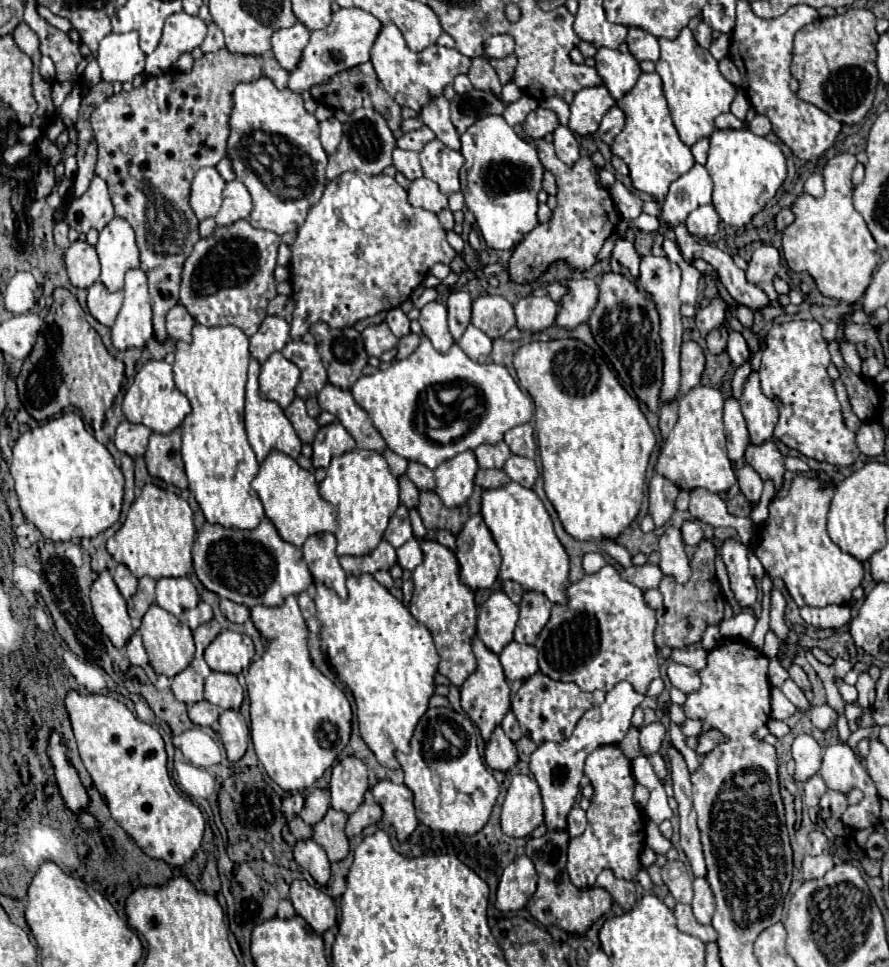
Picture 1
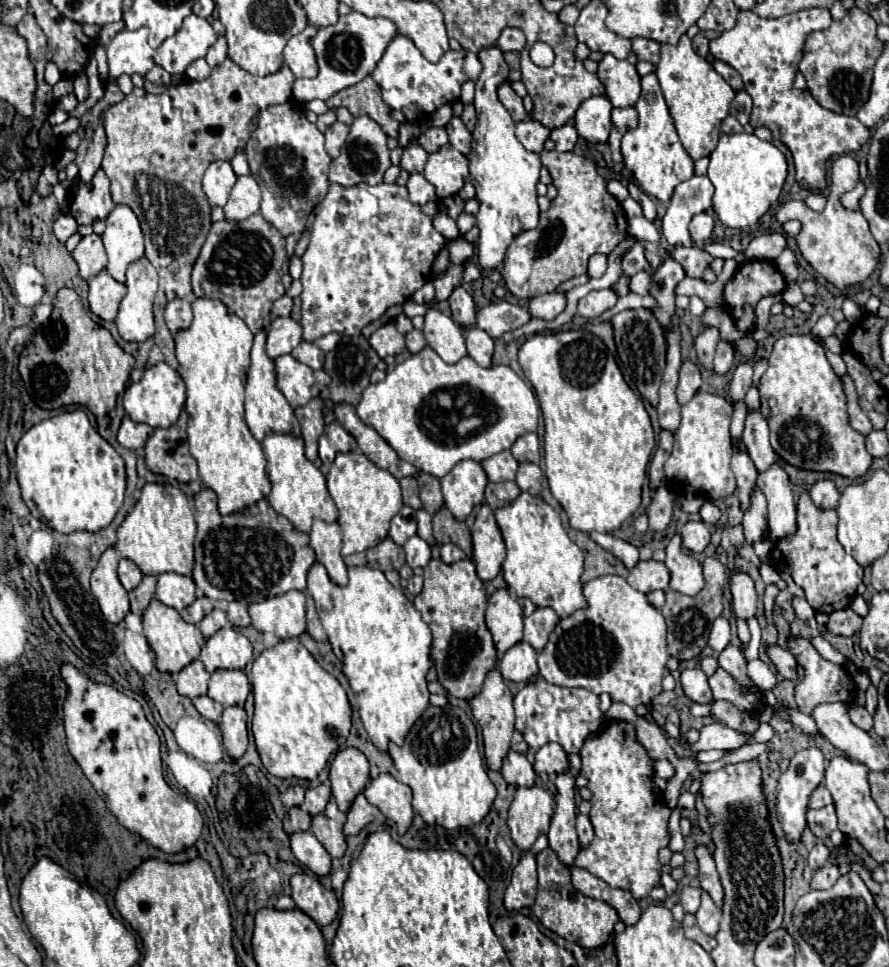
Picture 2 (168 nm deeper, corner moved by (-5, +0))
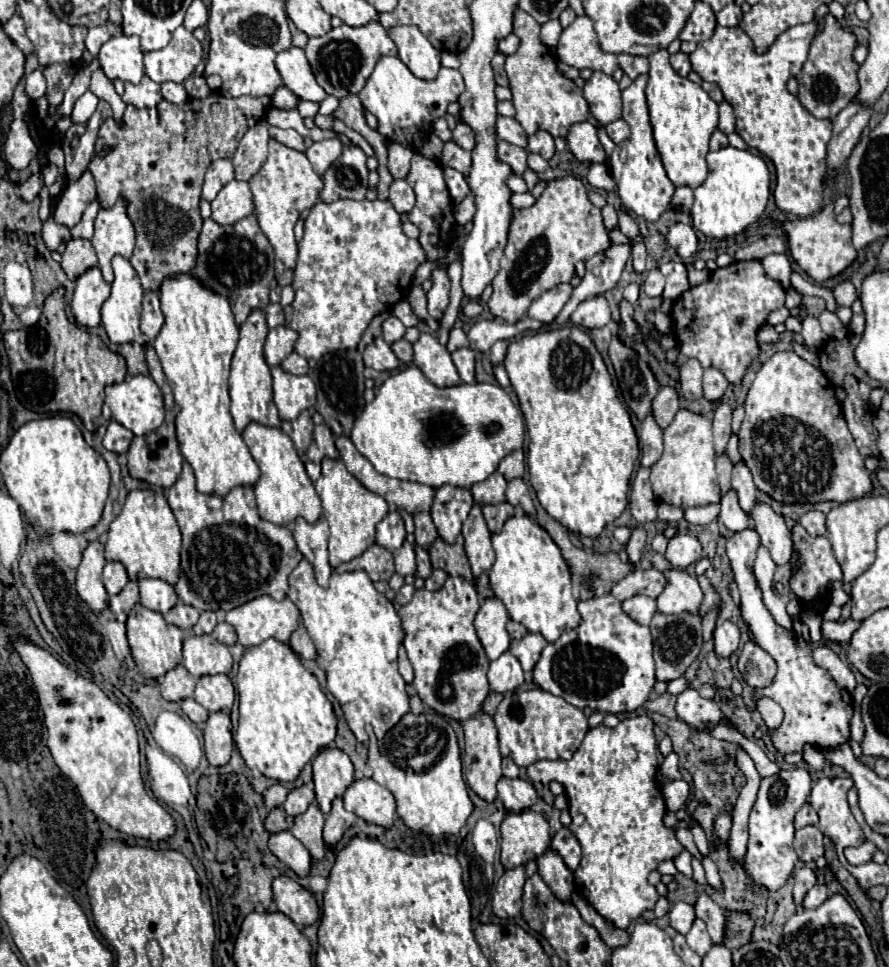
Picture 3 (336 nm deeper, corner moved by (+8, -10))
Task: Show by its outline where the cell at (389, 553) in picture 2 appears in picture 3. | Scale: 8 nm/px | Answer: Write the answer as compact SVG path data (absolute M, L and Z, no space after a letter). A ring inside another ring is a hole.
M372 544L360 558L358 558L358 564L362 570L366 570L366 574L378 582L378 580L390 580L390 576L394 574L394 560L392 560L392 554L378 546L378 544Z

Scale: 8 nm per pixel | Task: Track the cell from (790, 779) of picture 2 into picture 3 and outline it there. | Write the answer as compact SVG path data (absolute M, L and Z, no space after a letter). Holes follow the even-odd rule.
M806 768L782 770L774 776L760 780L758 796L756 796L756 802L752 806L750 820L748 820L750 838L748 838L744 870L746 870L748 878L752 878L754 884L764 886L770 892L776 892L778 888L782 888L786 884L786 880L790 878L790 874L798 862L798 856L792 848L794 816L802 808L802 804L806 804L806 800L810 796L810 788L812 788L812 780L810 780L810 774L806 772Z

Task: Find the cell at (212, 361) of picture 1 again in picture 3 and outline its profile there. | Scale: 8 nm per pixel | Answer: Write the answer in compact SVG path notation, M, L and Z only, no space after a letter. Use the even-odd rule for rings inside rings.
M176 274L160 286L164 326L154 340L176 400L176 434L182 456L196 474L200 492L226 496L236 486L254 486L260 468L230 416L228 374L238 342L238 326L226 296L204 288L192 274Z

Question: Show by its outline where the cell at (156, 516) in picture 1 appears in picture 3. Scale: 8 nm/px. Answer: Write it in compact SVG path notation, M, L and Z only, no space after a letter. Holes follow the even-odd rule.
M132 490L122 512L112 520L106 540L106 560L122 562L130 580L158 578L176 584L180 574L180 528L162 494L154 490Z

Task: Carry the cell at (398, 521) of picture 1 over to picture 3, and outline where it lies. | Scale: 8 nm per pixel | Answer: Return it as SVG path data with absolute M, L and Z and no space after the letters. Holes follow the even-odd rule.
M390 510L388 516L376 528L375 543L384 546L390 552L394 552L396 548L402 546L404 540L406 540L404 520L400 518L398 510Z

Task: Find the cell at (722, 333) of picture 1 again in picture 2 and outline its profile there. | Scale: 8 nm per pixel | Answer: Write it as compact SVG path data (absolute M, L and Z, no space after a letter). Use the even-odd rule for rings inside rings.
M721 340L717 344L717 352L715 352L715 372L717 374L725 374L733 368L733 346L731 342L725 342Z

